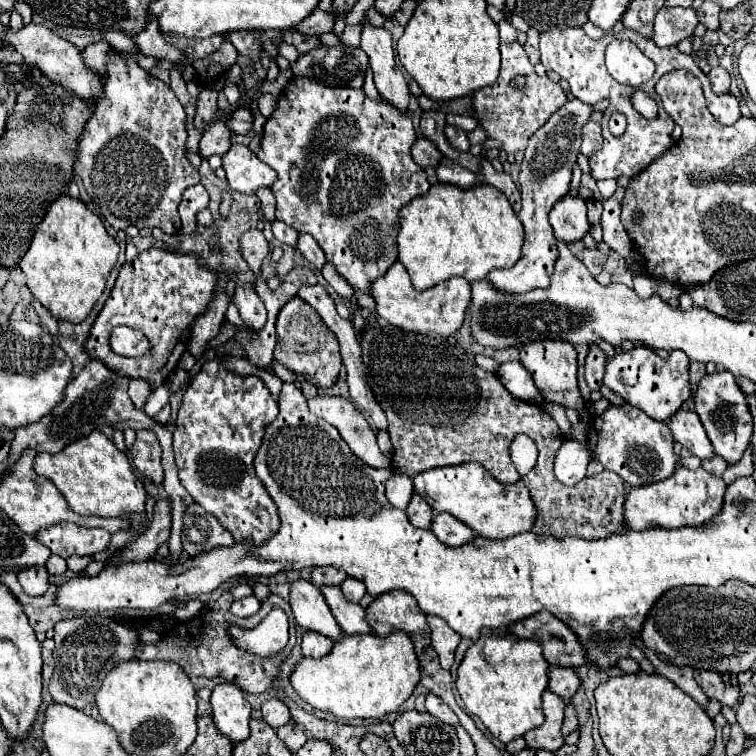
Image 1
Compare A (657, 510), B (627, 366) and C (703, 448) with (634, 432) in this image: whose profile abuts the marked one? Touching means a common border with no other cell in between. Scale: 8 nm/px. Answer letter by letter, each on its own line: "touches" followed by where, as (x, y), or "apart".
A: touches (657, 481)
B: touches (644, 412)
C: touches (670, 431)

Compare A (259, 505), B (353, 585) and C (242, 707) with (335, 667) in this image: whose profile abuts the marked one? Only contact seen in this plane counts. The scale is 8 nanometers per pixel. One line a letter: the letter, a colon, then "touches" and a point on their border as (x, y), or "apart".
A: apart
B: apart
C: apart

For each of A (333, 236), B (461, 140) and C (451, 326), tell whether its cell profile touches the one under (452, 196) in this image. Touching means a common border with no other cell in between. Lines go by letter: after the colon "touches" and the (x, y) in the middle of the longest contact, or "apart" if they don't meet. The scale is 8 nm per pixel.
A: touches (398, 220)
B: apart
C: touches (431, 286)

